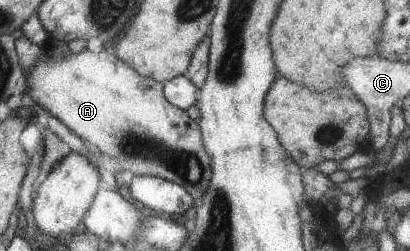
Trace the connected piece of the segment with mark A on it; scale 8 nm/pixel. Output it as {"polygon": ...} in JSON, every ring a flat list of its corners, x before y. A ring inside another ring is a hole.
{"polygon":[[106,46,99,53,86,48,78,54,69,53,58,60,46,52,44,59,40,57,36,61,36,67,30,71,30,75,23,77,22,92,24,105,42,107,48,111,91,149,115,157,122,171,128,170,136,177,160,177,182,185,199,203,210,185,210,157,202,143,199,123,190,119,187,111,170,105,163,95,162,87,162,83,136,73,117,57,110,46]]}

